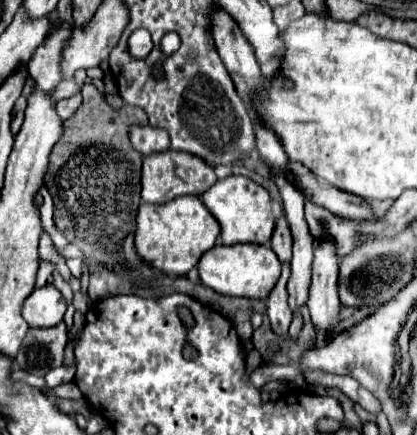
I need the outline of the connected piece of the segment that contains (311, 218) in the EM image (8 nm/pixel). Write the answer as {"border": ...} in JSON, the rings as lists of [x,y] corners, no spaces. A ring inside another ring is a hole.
{"border":[[[305,199],[305,219],[307,219],[309,229],[311,229],[313,235],[319,235],[319,223],[321,223],[321,221],[337,223],[337,221],[333,221],[333,215],[331,215],[325,207],[319,207],[319,205],[313,203],[311,199]]]}

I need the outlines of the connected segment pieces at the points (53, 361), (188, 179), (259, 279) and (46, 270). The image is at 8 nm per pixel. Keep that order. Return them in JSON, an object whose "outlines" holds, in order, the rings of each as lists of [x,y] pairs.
{"outlines":[[[[65,323],[49,329],[29,329],[15,357],[15,363],[27,373],[43,377],[47,371],[61,367],[65,345]]],[[[161,151],[159,155],[143,157],[141,169],[141,199],[147,203],[167,203],[181,195],[201,195],[217,181],[213,169],[203,163],[197,155],[187,155],[183,151]]],[[[237,243],[237,245],[211,247],[211,251],[203,253],[203,257],[199,259],[197,269],[199,269],[199,277],[201,277],[203,285],[211,287],[213,291],[217,291],[221,295],[267,297],[267,293],[273,289],[273,285],[279,279],[281,263],[269,245]]],[[[41,263],[39,265],[39,271],[37,271],[37,281],[35,281],[35,287],[45,287],[51,283],[51,275],[53,275],[53,265],[49,263]]]]}

